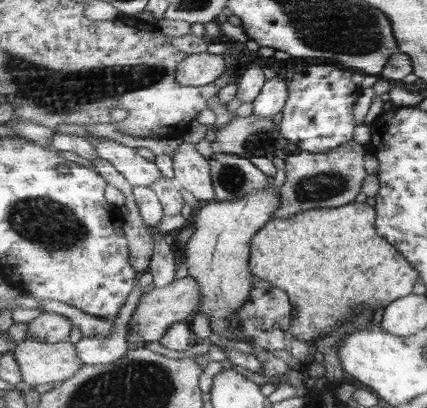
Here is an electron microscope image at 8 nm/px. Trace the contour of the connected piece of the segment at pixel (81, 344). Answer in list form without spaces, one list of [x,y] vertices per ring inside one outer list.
[[[136,284],[133,292],[127,298],[127,304],[122,308],[120,316],[112,322],[112,330],[107,337],[82,337],[76,343],[76,349],[84,364],[111,364],[126,357],[132,344],[128,340],[129,322],[131,322],[137,304],[143,292]]]

